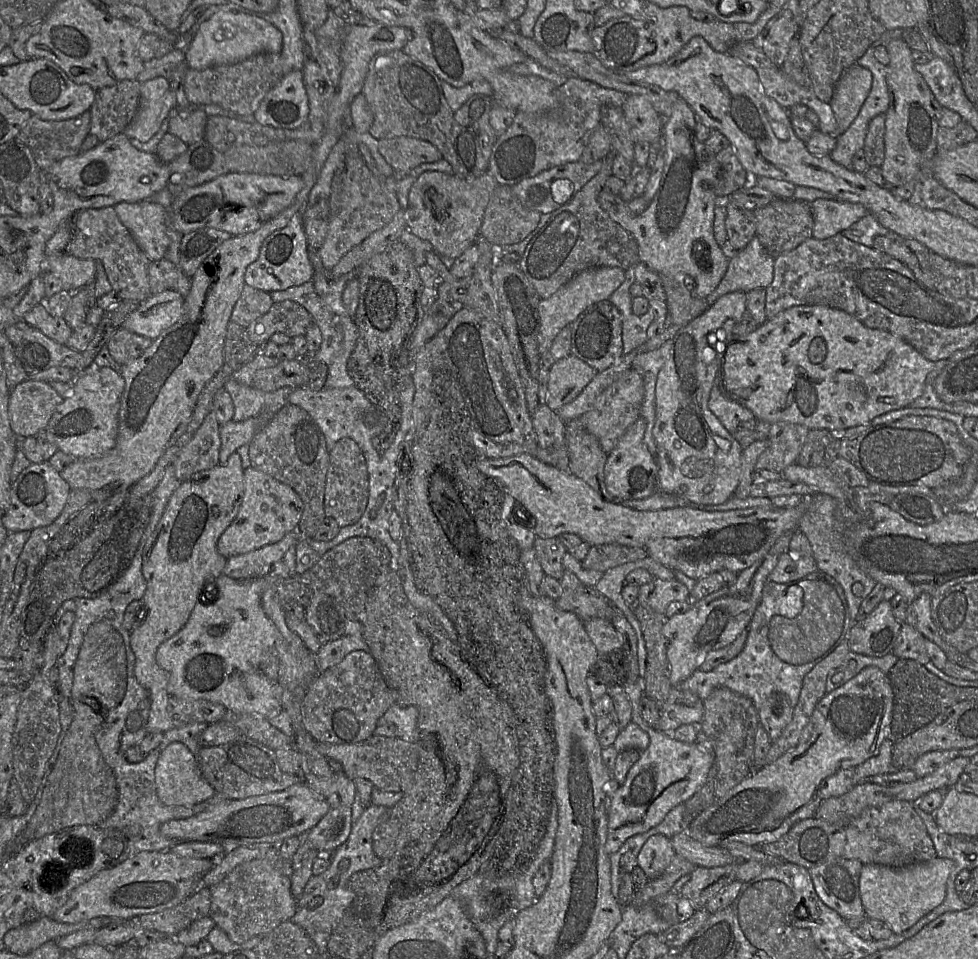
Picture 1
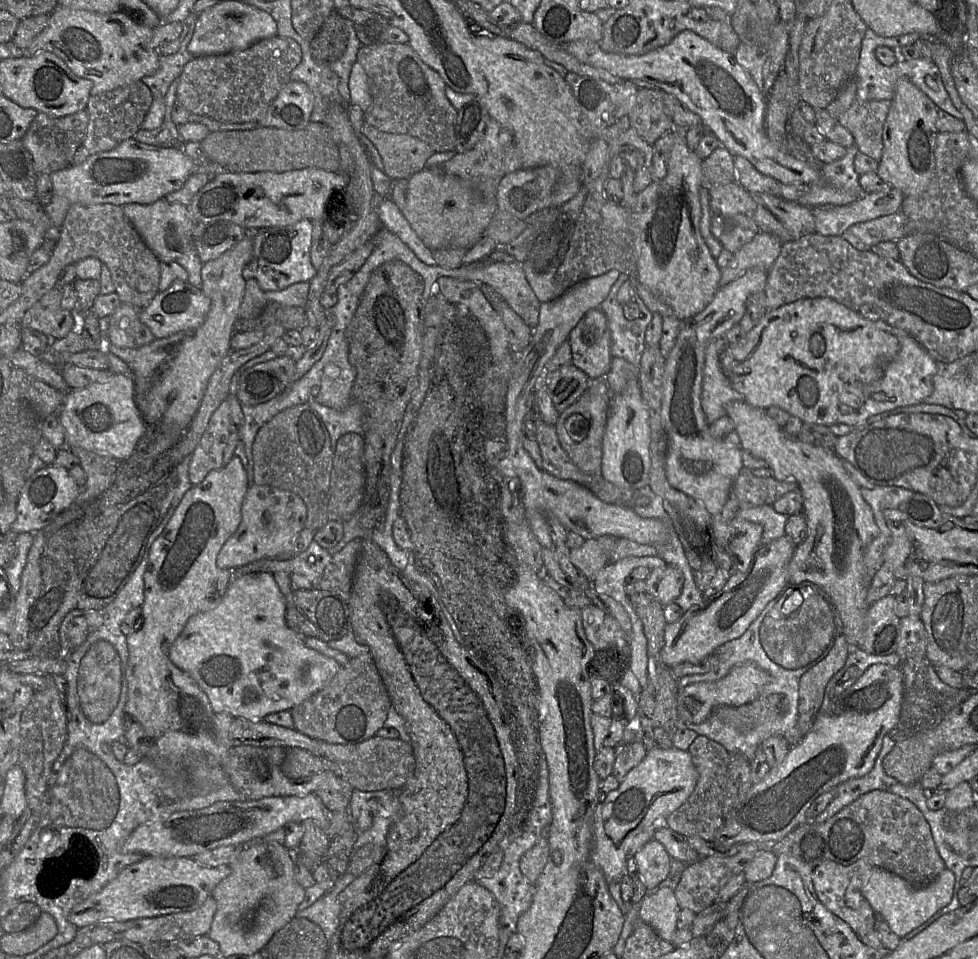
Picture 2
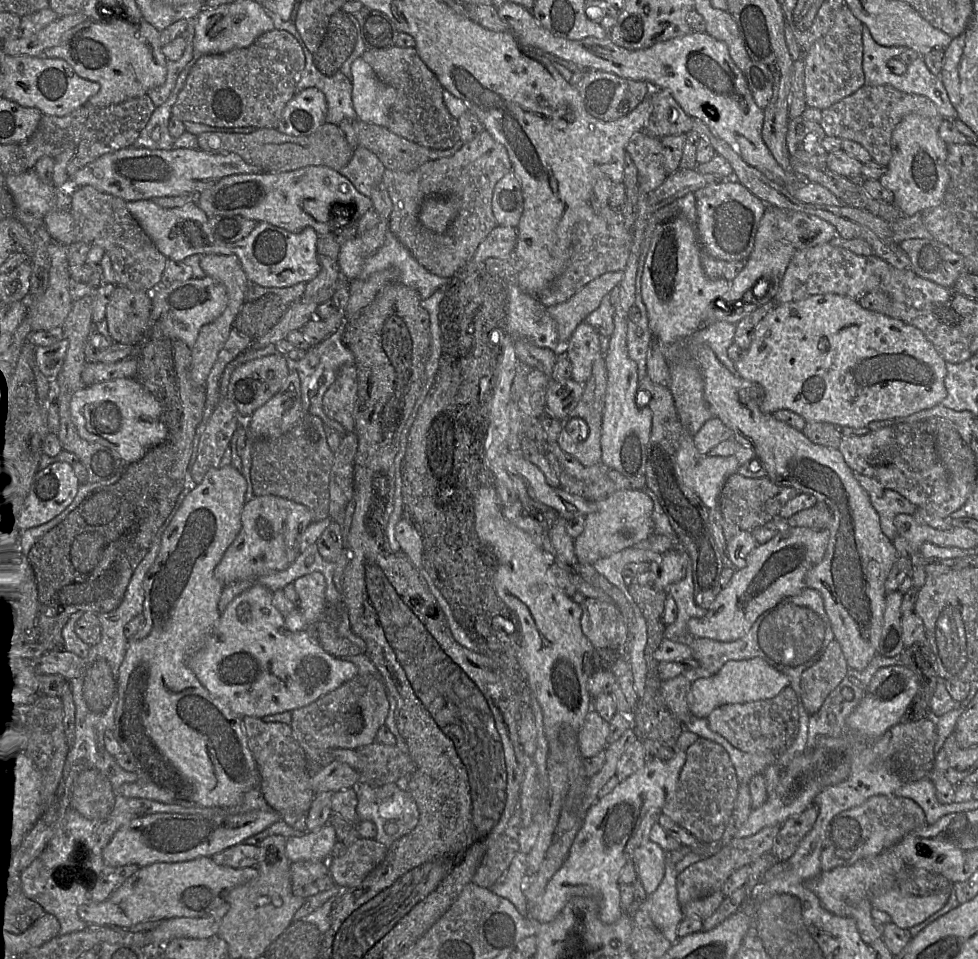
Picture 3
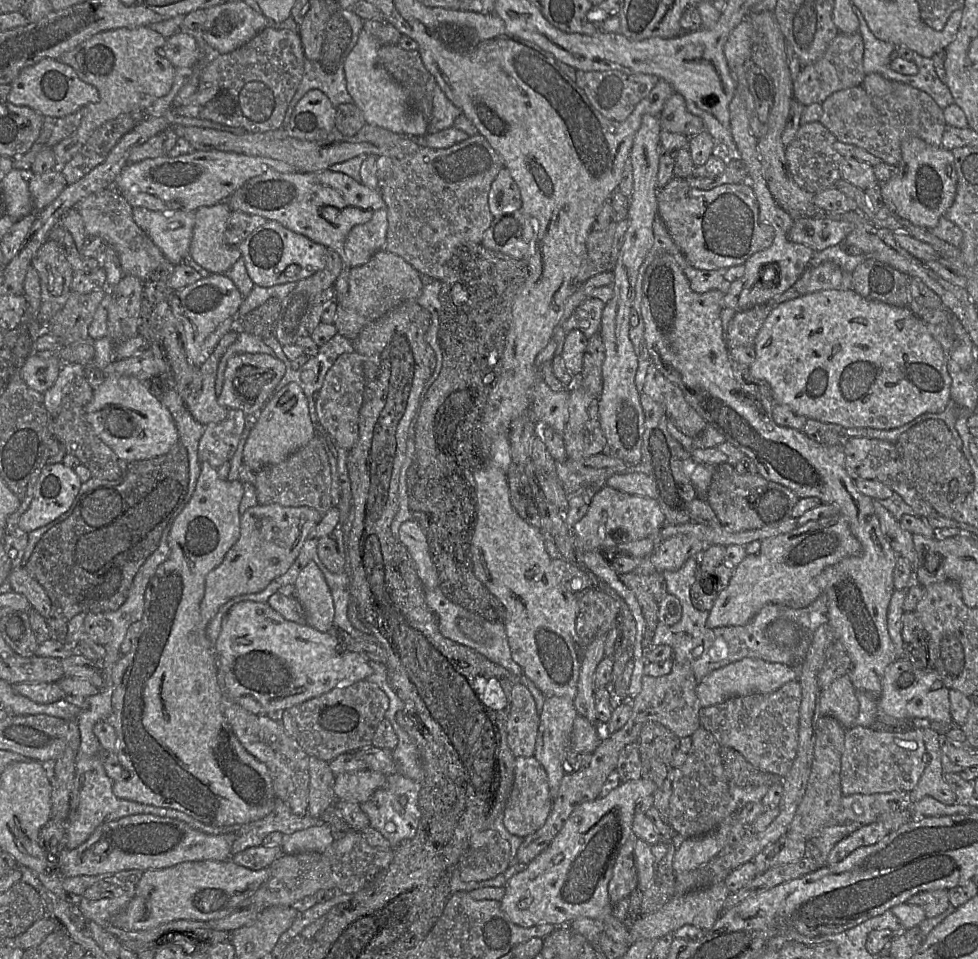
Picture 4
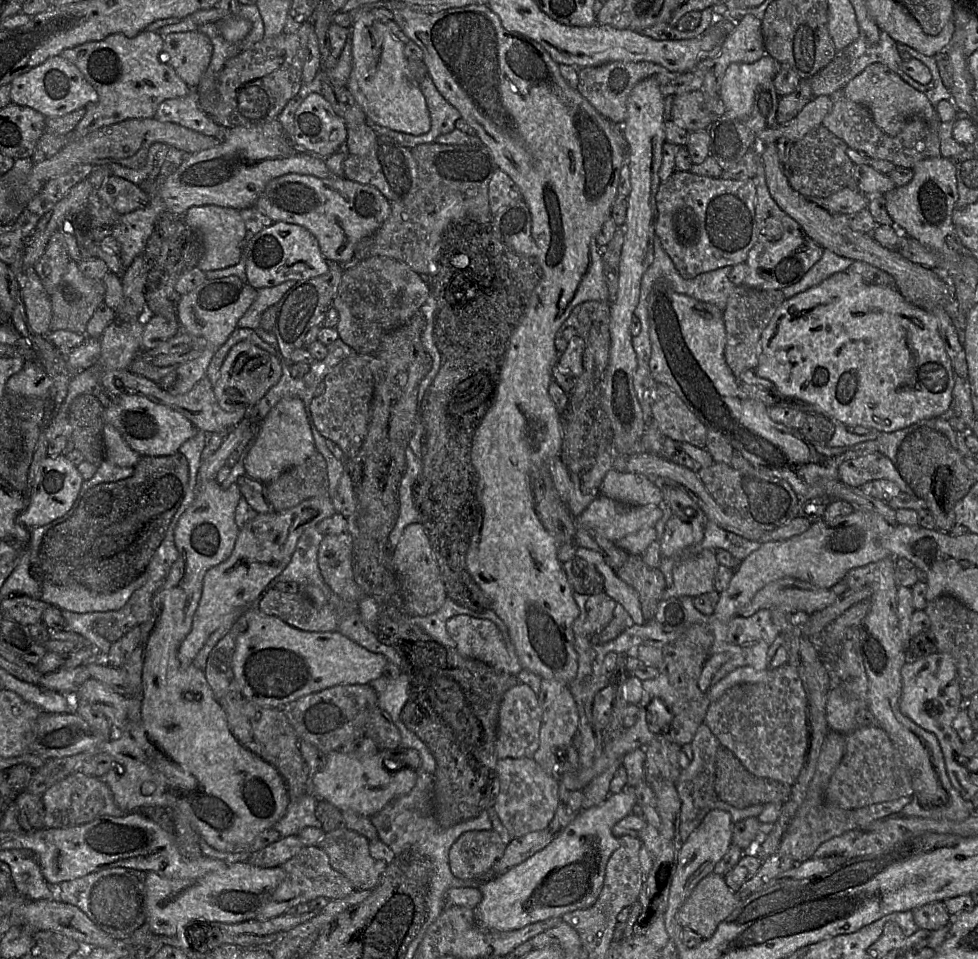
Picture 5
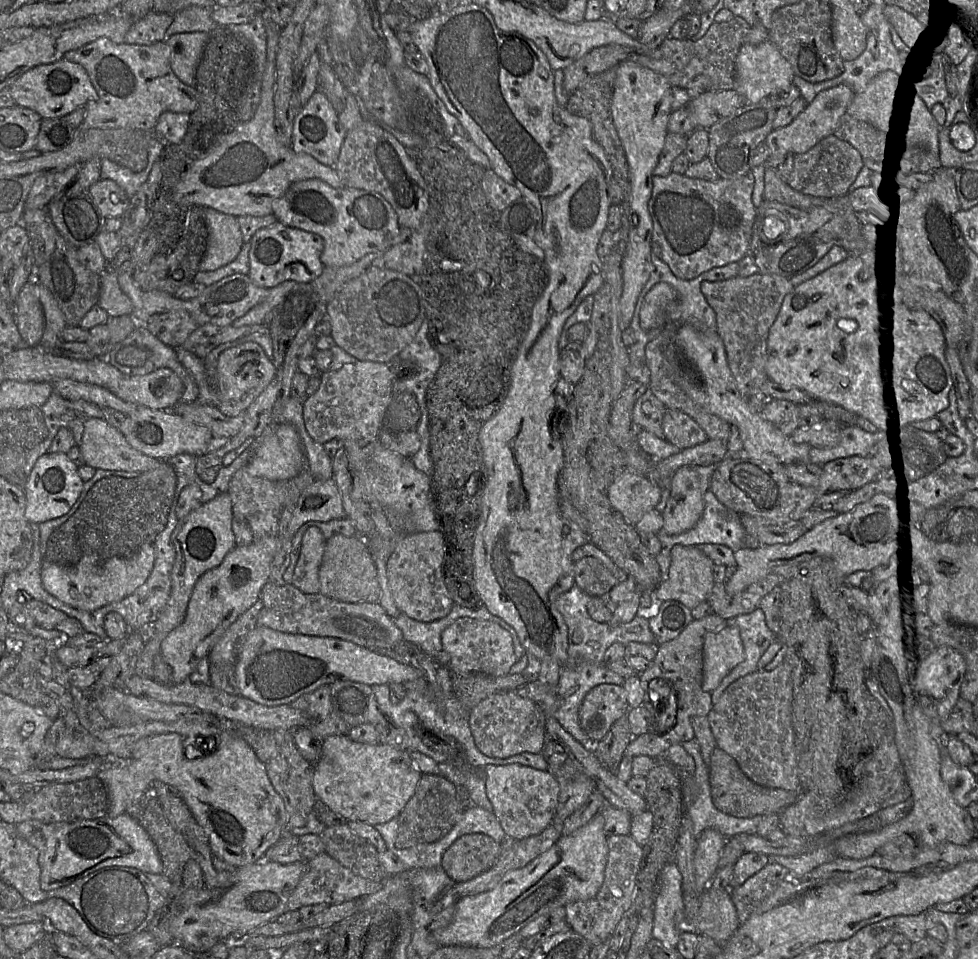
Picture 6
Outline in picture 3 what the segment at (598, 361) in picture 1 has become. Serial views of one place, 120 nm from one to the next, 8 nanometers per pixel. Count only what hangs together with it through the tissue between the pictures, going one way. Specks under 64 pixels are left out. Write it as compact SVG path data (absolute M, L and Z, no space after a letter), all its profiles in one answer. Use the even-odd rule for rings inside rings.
M582 321L563 347L571 362L572 379L584 384L591 375L594 361L604 357L599 333L586 321Z

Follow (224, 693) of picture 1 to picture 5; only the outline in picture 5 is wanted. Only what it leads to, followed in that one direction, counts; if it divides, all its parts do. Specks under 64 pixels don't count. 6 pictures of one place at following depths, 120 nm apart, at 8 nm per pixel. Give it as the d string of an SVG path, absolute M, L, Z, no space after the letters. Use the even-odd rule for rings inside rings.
M257 607L245 612L247 629L236 638L232 658L234 680L251 701L264 708L282 708L287 703L311 693L345 684L369 684L383 675L388 659L359 646L338 631L312 632L295 628L276 616L263 613Z

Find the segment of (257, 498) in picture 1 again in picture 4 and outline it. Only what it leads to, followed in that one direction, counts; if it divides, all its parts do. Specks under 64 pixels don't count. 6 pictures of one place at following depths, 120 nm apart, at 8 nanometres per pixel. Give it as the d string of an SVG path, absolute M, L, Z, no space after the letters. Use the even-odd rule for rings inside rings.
M274 503L248 508L241 516L238 541L227 552L221 564L206 577L205 594L200 605L203 630L206 630L220 607L231 598L258 593L272 580L286 573L322 515L307 506L292 507Z

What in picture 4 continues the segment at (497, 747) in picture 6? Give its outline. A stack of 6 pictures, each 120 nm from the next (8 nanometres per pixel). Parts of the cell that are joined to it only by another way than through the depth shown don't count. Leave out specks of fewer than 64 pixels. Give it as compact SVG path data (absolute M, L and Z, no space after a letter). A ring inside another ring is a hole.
M516 683L507 721L507 743L515 757L534 755L540 715L526 686Z

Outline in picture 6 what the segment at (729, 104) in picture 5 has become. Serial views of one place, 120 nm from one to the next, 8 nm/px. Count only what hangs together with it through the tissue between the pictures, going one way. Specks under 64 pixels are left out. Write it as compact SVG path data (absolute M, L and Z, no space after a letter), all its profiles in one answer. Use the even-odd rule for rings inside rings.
M769 40L758 45L744 43L736 57L734 90L746 99L747 104L754 104L775 92L787 90L794 76L789 62Z

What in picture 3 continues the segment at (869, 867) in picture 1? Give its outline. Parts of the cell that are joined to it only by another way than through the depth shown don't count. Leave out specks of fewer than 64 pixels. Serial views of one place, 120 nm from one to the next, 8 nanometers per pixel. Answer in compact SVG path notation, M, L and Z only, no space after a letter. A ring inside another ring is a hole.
M949 885L949 889L931 896L904 896L895 886L873 897L871 904L874 908L886 912L892 923L899 928L910 929L942 909L951 892Z

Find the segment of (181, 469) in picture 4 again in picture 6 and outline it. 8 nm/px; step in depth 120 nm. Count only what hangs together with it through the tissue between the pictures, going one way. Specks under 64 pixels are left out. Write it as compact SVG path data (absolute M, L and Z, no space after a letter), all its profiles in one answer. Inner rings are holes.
M165 460L149 471L134 478L107 476L98 480L81 501L78 509L49 536L43 560L61 566L73 566L87 553L94 553L102 559L129 556L145 543L154 543L168 520L177 487L174 468Z

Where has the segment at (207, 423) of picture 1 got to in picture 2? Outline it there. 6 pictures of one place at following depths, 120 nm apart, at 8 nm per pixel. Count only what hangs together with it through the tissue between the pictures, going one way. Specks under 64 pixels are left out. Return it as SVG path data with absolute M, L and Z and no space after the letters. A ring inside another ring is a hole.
M227 399L212 414L208 426L192 453L189 465L191 484L200 484L206 475L223 466L223 454L231 434L230 406Z

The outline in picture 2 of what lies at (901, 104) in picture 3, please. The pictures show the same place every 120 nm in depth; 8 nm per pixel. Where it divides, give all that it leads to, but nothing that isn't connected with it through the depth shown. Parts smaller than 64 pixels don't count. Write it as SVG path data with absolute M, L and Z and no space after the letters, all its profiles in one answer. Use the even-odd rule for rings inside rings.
M857 99L844 112L837 109L833 100L826 110L853 135L859 152L879 162L883 155L883 128L892 101L871 100L859 103Z

